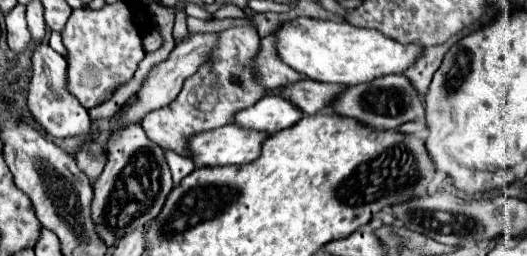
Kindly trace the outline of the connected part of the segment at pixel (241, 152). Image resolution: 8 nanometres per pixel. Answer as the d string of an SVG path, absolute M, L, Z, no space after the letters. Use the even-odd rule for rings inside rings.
M224 125L190 139L192 161L196 167L206 165L244 165L260 155L268 133L248 133L240 125Z

